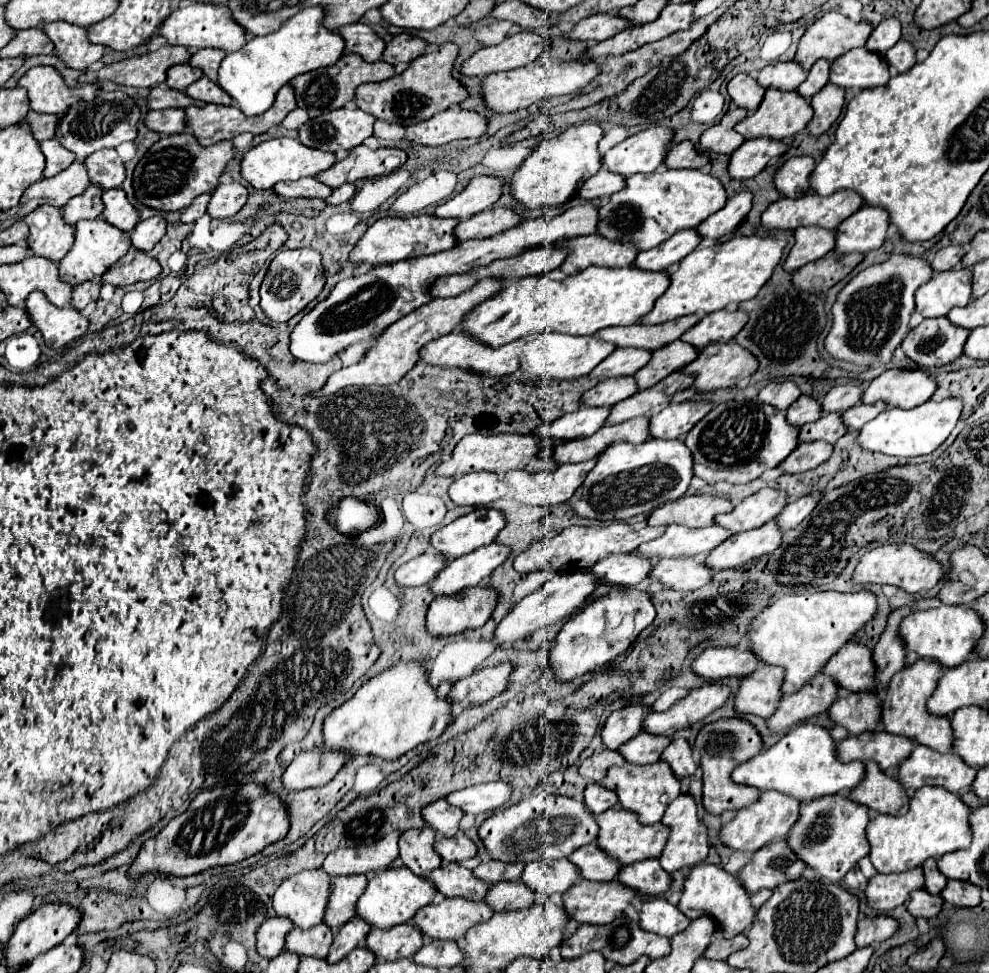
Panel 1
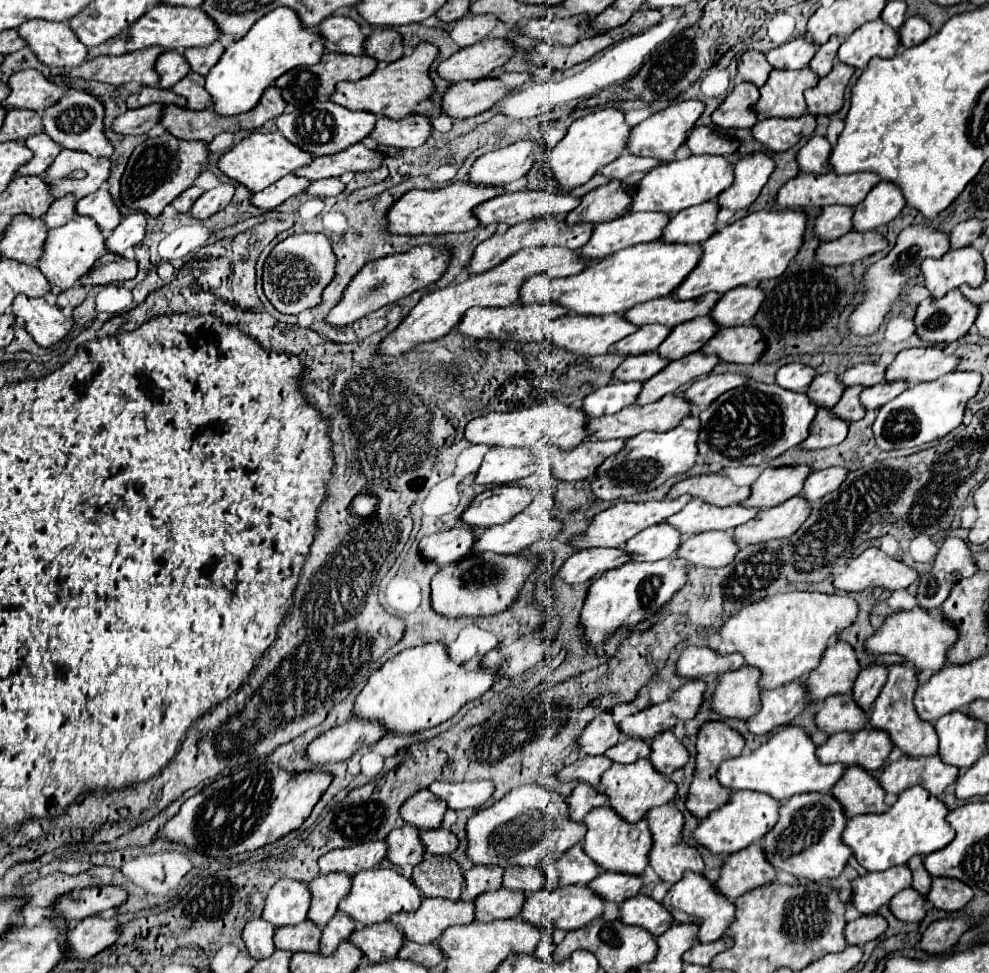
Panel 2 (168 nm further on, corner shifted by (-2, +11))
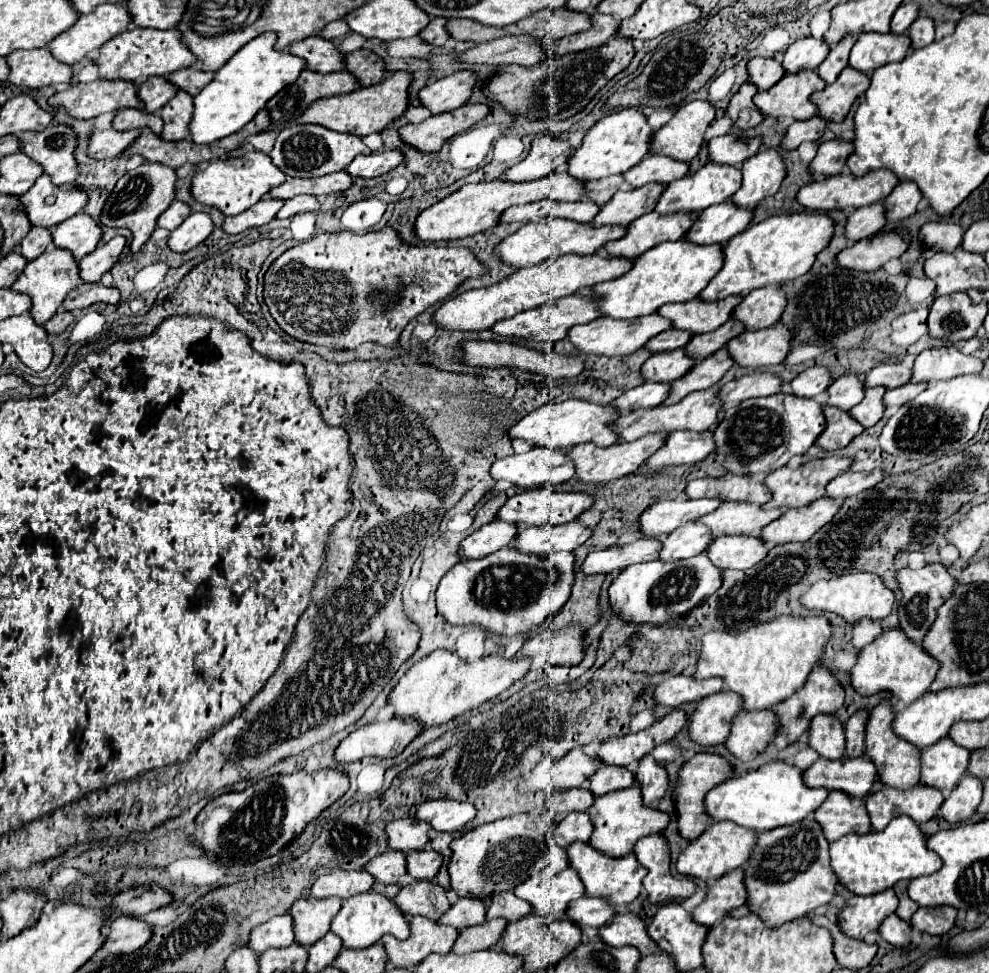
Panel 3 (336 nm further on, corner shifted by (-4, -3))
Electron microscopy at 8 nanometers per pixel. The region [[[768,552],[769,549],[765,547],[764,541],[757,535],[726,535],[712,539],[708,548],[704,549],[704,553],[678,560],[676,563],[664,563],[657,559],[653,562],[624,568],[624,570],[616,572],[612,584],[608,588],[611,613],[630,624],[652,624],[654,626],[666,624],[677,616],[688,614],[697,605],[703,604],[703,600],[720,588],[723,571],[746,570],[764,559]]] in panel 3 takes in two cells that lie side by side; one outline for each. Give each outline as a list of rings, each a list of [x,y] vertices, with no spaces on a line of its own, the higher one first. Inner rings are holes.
[[[757,535],[719,536],[704,549],[709,563],[720,571],[746,570],[764,559],[768,552]]]
[[[705,553],[676,563],[653,562],[632,565],[616,572],[608,588],[611,613],[630,624],[660,626],[688,614],[720,588],[723,571],[713,567]]]

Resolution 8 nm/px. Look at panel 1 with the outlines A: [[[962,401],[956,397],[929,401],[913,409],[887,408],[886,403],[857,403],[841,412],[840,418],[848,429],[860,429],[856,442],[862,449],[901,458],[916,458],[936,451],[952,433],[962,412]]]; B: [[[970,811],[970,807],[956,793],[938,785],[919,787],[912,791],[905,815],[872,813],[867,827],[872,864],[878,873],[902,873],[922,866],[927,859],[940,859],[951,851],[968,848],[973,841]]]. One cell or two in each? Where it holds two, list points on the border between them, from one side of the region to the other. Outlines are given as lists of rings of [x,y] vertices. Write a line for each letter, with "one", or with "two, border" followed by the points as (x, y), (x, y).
A: two, border (886, 409), (872, 418), (859, 428)
B: one

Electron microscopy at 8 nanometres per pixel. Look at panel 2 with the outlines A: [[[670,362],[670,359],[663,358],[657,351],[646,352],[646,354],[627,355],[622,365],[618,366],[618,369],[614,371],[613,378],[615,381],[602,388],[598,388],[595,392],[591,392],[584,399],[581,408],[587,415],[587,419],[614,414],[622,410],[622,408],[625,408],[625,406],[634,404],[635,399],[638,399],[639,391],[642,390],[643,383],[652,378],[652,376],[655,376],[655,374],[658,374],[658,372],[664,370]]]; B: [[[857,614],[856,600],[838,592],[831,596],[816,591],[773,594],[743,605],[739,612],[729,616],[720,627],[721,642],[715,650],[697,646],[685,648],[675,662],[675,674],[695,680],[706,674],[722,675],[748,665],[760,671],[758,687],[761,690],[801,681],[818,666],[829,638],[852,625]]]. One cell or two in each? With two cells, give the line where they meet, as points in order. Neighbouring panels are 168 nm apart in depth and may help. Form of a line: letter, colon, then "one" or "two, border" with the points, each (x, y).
A: two, border (615, 381), (637, 380), (642, 383)
B: two, border (715, 650), (722, 655), (738, 652), (745, 664)

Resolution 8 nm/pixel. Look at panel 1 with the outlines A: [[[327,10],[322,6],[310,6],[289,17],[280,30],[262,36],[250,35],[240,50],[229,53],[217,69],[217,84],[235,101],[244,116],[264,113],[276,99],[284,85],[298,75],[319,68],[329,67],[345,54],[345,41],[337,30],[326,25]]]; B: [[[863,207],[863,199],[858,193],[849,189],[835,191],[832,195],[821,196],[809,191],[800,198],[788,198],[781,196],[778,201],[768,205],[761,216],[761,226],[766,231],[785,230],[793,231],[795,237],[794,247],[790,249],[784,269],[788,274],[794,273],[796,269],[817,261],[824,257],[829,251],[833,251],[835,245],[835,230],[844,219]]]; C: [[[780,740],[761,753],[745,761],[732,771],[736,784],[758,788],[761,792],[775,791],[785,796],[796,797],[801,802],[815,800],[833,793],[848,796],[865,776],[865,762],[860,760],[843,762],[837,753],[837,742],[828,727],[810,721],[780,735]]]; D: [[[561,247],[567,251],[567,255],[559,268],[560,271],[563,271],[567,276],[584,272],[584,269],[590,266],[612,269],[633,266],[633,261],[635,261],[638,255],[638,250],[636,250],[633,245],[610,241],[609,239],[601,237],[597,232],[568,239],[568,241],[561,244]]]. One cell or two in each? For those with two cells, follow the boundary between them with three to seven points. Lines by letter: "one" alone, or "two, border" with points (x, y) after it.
A: one
B: two, border (834, 230), (807, 225), (798, 226), (793, 231)
C: one
D: one

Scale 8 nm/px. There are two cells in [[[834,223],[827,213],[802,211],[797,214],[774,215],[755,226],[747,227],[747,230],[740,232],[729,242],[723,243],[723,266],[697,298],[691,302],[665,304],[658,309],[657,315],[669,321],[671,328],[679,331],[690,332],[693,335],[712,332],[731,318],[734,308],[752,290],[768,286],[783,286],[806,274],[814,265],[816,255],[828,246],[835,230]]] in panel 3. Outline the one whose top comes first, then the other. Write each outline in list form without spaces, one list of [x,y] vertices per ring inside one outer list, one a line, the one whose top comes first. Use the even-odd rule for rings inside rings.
[[[802,211],[774,215],[747,227],[722,245],[723,266],[700,295],[703,302],[715,302],[728,296],[747,296],[752,290],[783,286],[812,268],[816,255],[828,246],[835,230],[834,221],[821,212]]]
[[[728,296],[715,302],[703,302],[699,298],[694,298],[691,302],[678,302],[665,304],[657,311],[657,315],[662,316],[665,321],[671,323],[671,328],[679,331],[690,332],[690,334],[702,334],[712,332],[719,328],[731,318],[734,308],[742,301],[743,296]]]

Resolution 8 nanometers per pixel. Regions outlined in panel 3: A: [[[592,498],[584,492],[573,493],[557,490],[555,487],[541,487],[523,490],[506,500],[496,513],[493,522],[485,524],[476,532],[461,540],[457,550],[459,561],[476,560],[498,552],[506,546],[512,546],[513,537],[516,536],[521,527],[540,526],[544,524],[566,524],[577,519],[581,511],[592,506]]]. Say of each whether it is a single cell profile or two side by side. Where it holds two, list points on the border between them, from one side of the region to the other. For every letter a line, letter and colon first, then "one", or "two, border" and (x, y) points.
A: two, border (494, 519), (503, 520), (519, 528)

